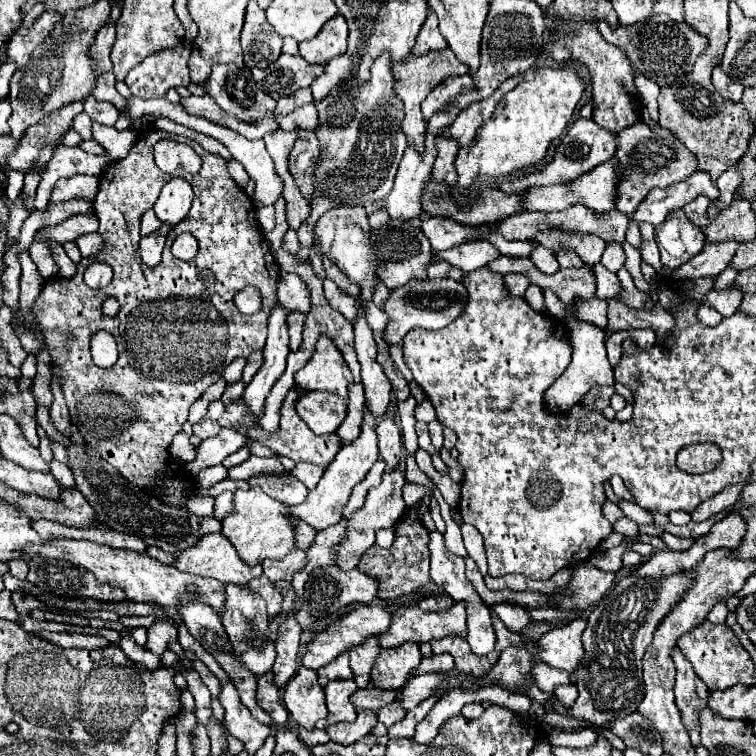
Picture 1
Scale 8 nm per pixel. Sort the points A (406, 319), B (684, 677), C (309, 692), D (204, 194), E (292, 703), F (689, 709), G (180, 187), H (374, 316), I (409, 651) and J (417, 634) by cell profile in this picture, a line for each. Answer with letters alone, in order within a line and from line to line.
A
B F
C E
D
G
H
I
J

